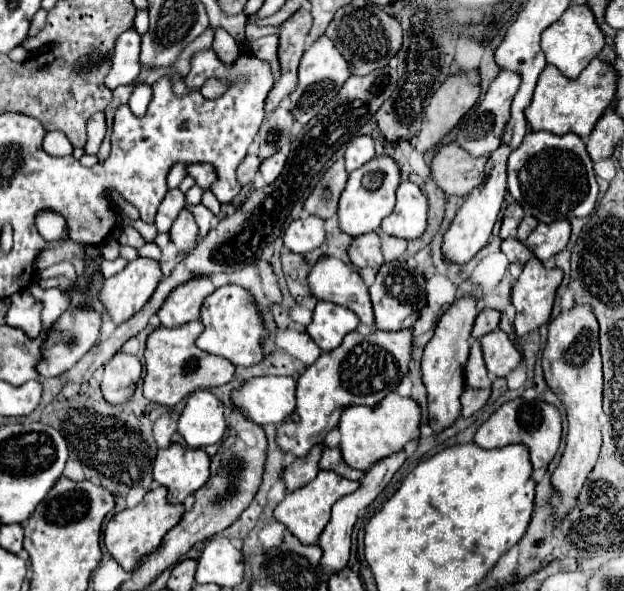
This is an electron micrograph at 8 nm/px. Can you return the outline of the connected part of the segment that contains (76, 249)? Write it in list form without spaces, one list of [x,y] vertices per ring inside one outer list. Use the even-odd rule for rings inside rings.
[[[68,238],[62,246],[52,248],[52,250],[44,250],[44,254],[40,254],[40,258],[36,258],[36,270],[40,272],[40,270],[48,268],[50,264],[68,260],[68,262],[74,264],[76,274],[82,274],[82,272],[84,272],[82,252],[84,252],[84,246],[80,246],[80,242],[72,242],[72,240]]]

